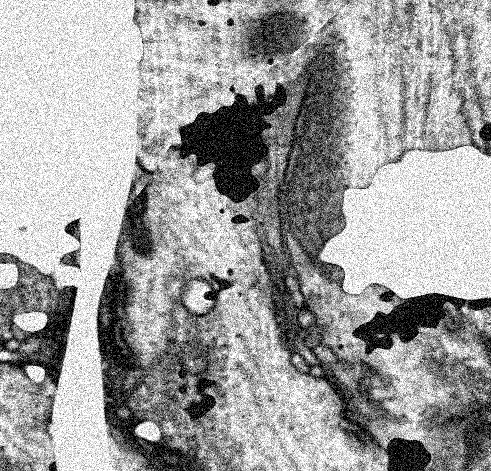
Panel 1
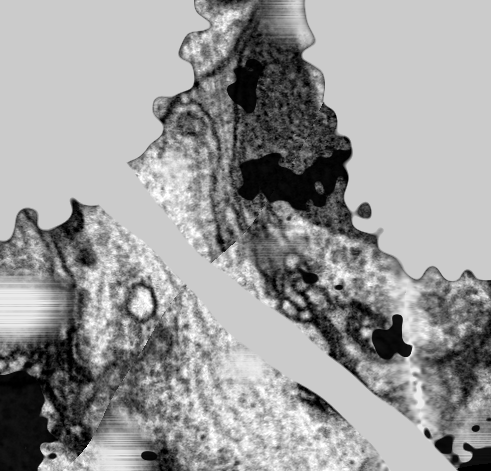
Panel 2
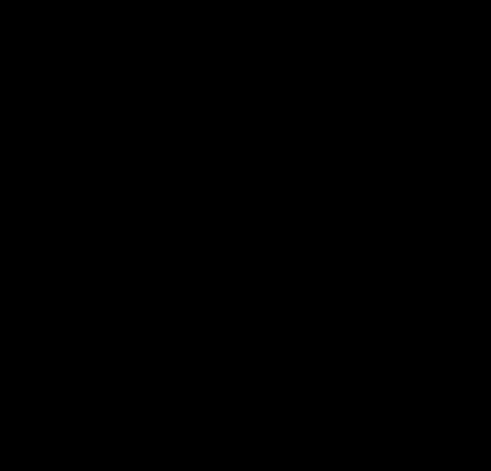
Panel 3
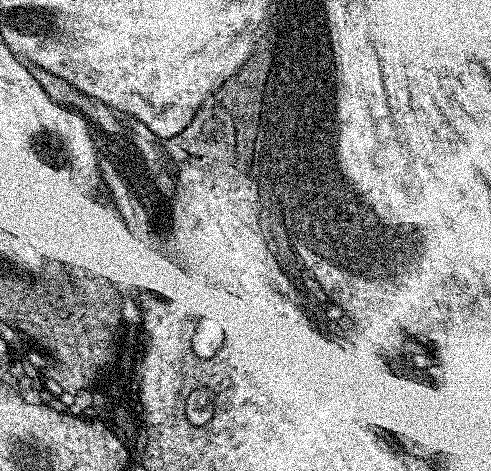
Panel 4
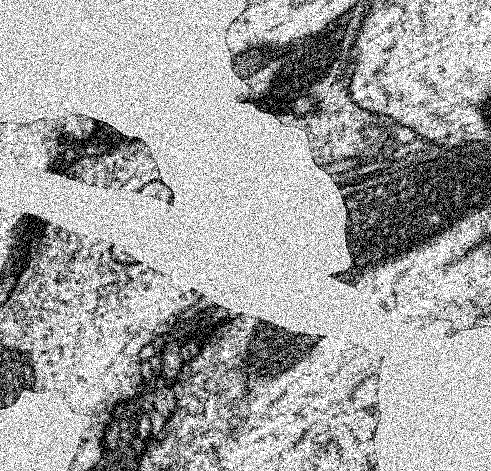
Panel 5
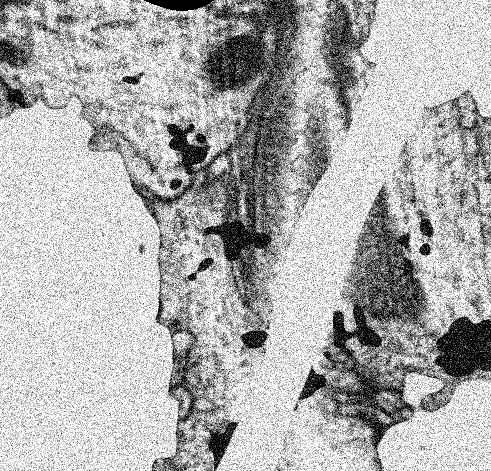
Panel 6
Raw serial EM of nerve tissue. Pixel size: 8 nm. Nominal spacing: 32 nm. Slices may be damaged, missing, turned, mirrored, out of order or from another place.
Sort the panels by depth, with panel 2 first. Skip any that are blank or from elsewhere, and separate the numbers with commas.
2, 1, 4, 5, 6

